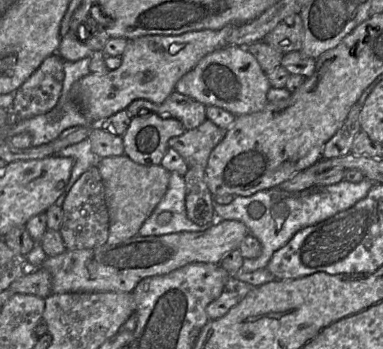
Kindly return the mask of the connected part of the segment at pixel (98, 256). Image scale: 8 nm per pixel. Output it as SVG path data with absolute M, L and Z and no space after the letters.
M216 213L210 223L212 226L197 232L177 232L160 236L134 236L117 244L107 242L99 247L65 252L47 257L40 267L48 270L52 276L52 293L69 292L131 292L143 279L168 274L190 263L219 264L230 251L237 249L243 239L250 233L240 221L221 220Z

